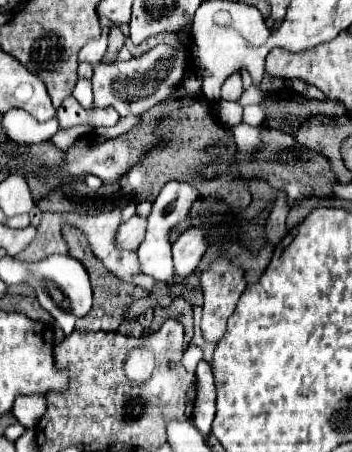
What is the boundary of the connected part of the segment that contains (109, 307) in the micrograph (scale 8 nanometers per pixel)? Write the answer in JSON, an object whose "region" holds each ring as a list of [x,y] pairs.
{"region":[[[66,225],[62,231],[64,231],[64,241],[66,241],[68,249],[70,249],[70,255],[72,255],[74,259],[78,259],[78,261],[86,267],[86,271],[88,271],[88,275],[90,275],[90,281],[92,281],[92,289],[94,289],[94,305],[92,305],[90,313],[88,313],[86,317],[82,317],[82,325],[84,325],[84,327],[82,327],[80,331],[116,331],[118,325],[124,321],[124,313],[126,313],[128,305],[130,305],[132,301],[136,301],[136,299],[146,297],[148,291],[142,289],[142,287],[138,287],[138,285],[126,283],[126,281],[118,279],[116,275],[112,275],[112,273],[94,257],[94,253],[92,253],[90,247],[88,247],[88,241],[86,241],[84,233],[80,233],[80,229],[76,229],[74,225]]]}

